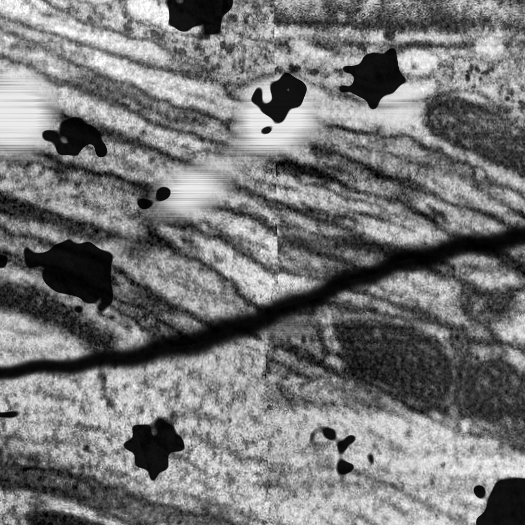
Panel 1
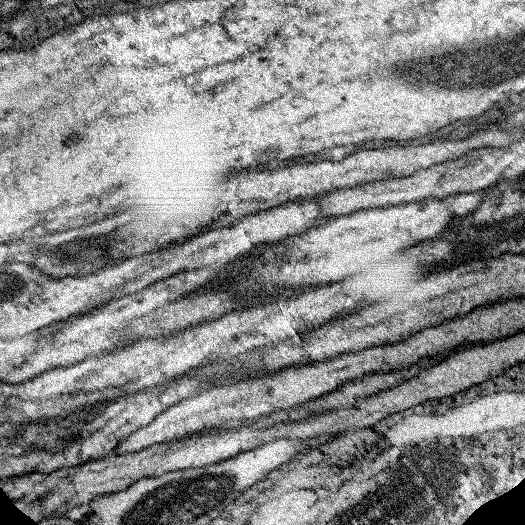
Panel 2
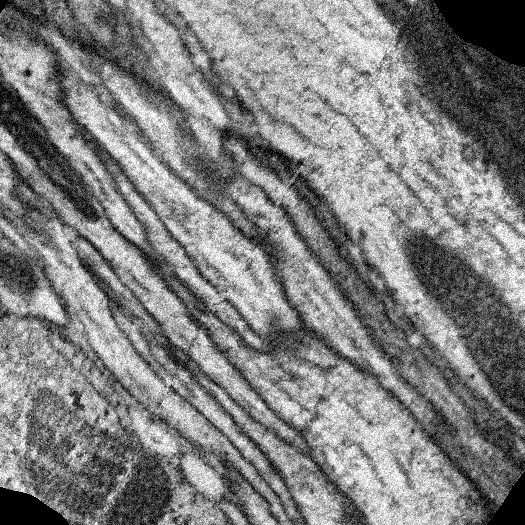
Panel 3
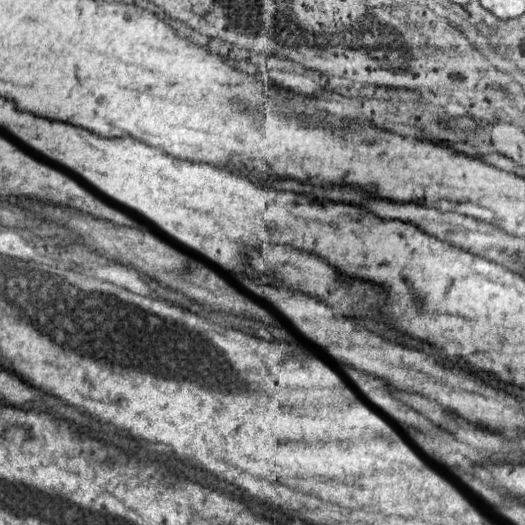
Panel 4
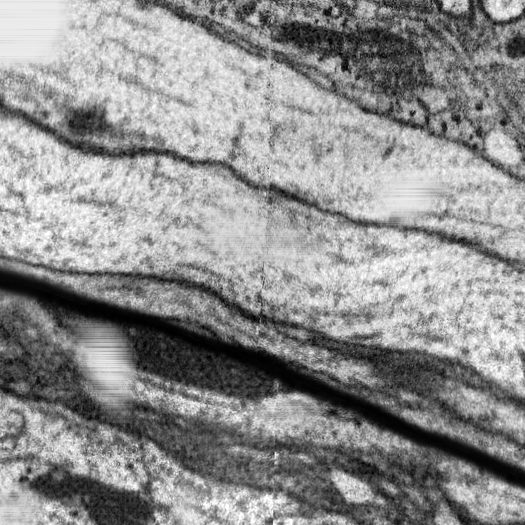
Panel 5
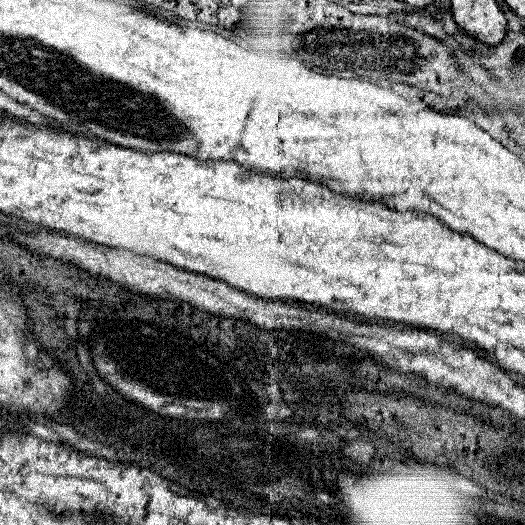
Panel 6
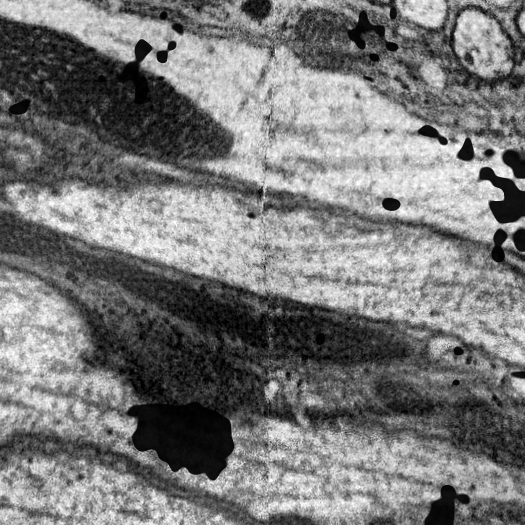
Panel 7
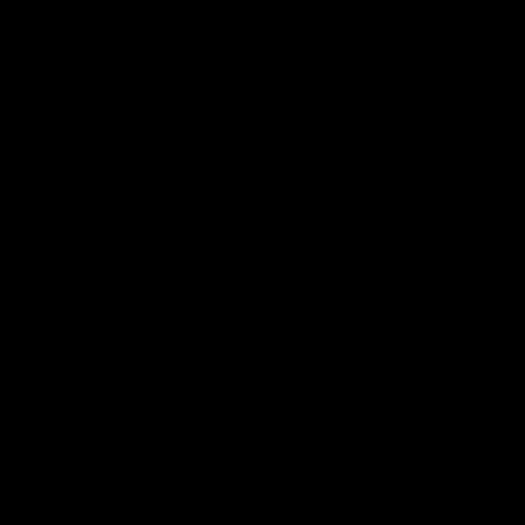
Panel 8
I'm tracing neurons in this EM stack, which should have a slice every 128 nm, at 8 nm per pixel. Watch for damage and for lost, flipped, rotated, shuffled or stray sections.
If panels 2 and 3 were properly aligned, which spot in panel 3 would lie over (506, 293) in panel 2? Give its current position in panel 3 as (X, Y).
(321, 503)

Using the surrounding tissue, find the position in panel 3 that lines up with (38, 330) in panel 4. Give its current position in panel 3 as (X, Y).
(516, 318)

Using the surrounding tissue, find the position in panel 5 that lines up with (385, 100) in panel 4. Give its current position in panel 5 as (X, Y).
(384, 103)

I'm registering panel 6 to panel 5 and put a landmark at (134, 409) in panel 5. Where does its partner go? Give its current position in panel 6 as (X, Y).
(134, 432)

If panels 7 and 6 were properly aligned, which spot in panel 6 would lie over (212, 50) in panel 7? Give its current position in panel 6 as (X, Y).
(208, 58)

